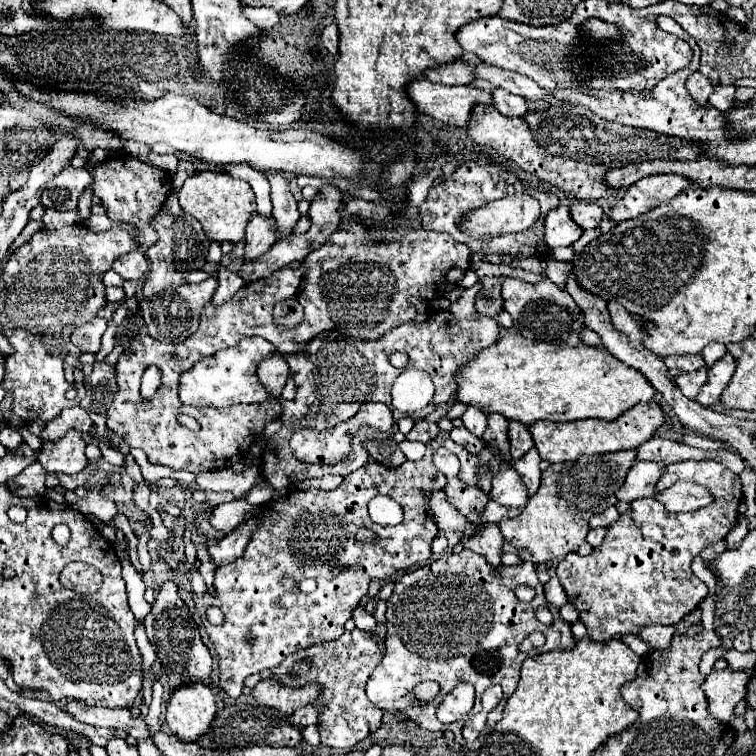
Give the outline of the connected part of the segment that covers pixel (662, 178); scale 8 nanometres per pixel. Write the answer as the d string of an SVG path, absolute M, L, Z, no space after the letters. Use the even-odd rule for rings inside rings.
M653 175L645 177L629 187L623 199L617 201L617 205L611 209L611 219L615 223L621 223L625 219L639 217L641 213L647 213L649 209L657 207L659 203L673 199L677 193L687 189L691 185L689 179L681 175Z

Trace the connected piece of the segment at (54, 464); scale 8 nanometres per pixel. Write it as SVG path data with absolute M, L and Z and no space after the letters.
M69 431L59 441L43 443L39 463L47 473L67 473L67 475L81 473L87 465L83 435L77 431Z

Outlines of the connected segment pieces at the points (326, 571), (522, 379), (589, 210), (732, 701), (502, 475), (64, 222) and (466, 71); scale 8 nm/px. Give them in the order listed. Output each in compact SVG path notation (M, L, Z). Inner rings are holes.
M439 431L437 439L427 443L427 453L425 453L425 457L421 461L405 461L403 467L399 467L399 469L387 469L387 467L383 467L379 463L367 463L365 467L349 473L345 477L343 485L333 489L333 491L321 491L321 489L315 489L315 487L299 489L299 491L291 491L285 497L279 497L277 501L271 499L265 505L255 507L257 531L251 535L243 557L239 557L237 561L217 569L217 573L215 573L215 591L217 591L217 595L205 593L203 596L198 597L192 592L191 584L187 579L177 582L179 595L191 610L193 619L199 619L197 611L203 611L205 628L200 625L199 630L202 641L211 651L215 670L218 670L219 660L219 674L218 671L212 672L210 676L209 686L211 688L219 691L219 693L224 693L225 691L229 697L237 698L243 691L245 677L249 677L251 673L259 673L259 665L263 669L273 671L277 666L281 665L281 661L287 655L293 655L299 649L307 649L311 645L335 641L335 637L343 635L345 621L351 619L353 609L359 605L361 597L367 595L369 583L373 579L387 581L391 575L395 575L399 571L405 571L411 565L425 563L431 557L431 541L437 537L439 529L437 529L437 525L433 521L433 515L431 515L421 491L423 489L439 489L439 487L447 485L447 477L431 463L431 455L433 455L433 451L437 447L447 447L449 451L455 451L455 455L461 461L461 471L459 471L458 477L468 485L477 485L477 457L469 455L467 449L461 449L461 445L453 443L447 431ZM375 495L391 495L403 507L405 515L403 515L403 521L399 525L383 527L383 525L377 525L377 523L371 521L371 517L367 513L367 503ZM361 527L371 529L375 533L375 537L377 537L377 543L359 543L355 535L357 535L357 531ZM283 575L291 575L295 581L311 577L311 579L317 581L317 589L313 593L301 593L299 591L297 593L297 603L293 607L277 607L277 601L285 593L285 589L281 585ZM207 607L219 607L223 611L223 623L221 625L211 625L209 621L205 621L205 609ZM247 631L253 631L253 635L255 635L252 643L245 641Z
M507 333L491 347L485 347L475 353L471 361L461 365L461 369L455 373L457 389L455 389L455 401L463 405L473 405L481 409L485 415L501 413L509 421L521 421L523 425L531 425L535 421L577 421L577 419L615 419L623 411L631 409L635 403L649 403L655 397L655 389L651 387L645 377L615 359L609 351L579 345L579 347L567 347L567 345L553 345L543 343L537 339L527 339L521 333Z
M575 201L571 205L571 215L581 229L597 229L603 213L603 207L595 201Z
M713 669L703 683L709 701L709 713L723 723L729 723L737 703L745 697L747 673L733 669Z
M501 469L493 477L491 499L505 507L525 507L527 489L525 485L521 485L521 477L517 477L513 469Z
M45 209L43 223L45 223L47 229L61 229L61 227L67 227L67 225L75 225L75 223L79 223L79 211L59 213L55 209Z
M465 53L465 61L455 61L449 65L441 65L437 69L426 71L425 78L434 83L443 83L445 85L467 85L475 79L475 65L481 65L483 61L473 55Z

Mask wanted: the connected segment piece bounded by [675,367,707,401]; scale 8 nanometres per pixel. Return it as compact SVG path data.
M701 367L701 369L693 371L693 373L679 375L679 377L675 379L677 387L681 389L681 393L683 393L687 399L691 399L691 401L697 397L697 393L699 393L701 385L705 385L705 381L707 381L707 367Z

